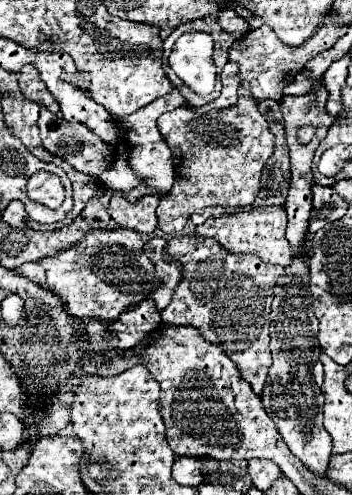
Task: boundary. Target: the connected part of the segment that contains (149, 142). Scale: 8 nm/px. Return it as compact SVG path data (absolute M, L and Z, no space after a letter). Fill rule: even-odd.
M173 89L171 93L167 93L163 99L155 99L153 103L145 105L143 109L139 109L135 113L126 117L122 122L123 139L125 143L131 147L131 167L135 173L139 173L143 177L143 185L141 187L135 187L131 191L125 193L125 197L129 201L137 201L139 197L147 195L147 193L165 193L171 189L173 181L175 181L175 171L173 171L173 161L171 161L171 151L167 149L167 143L163 141L159 129L157 129L157 117L167 113L167 111L173 111L177 109L179 105L185 105L185 99L181 97L181 93L177 89ZM131 130L131 135L130 134Z

